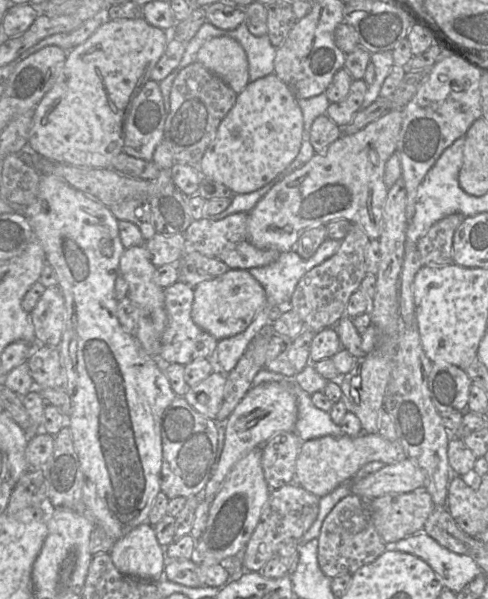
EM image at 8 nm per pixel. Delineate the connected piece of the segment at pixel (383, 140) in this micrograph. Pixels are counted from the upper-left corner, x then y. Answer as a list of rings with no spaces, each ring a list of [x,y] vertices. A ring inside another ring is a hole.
[[[391,109],[358,132],[341,135],[324,153],[315,153],[307,163],[276,183],[249,212],[248,233],[251,243],[259,249],[274,248],[280,253],[287,252],[294,248],[304,230],[338,219],[360,224],[371,240],[378,239],[388,194],[384,182],[385,165],[397,150],[402,120],[402,109]]]

